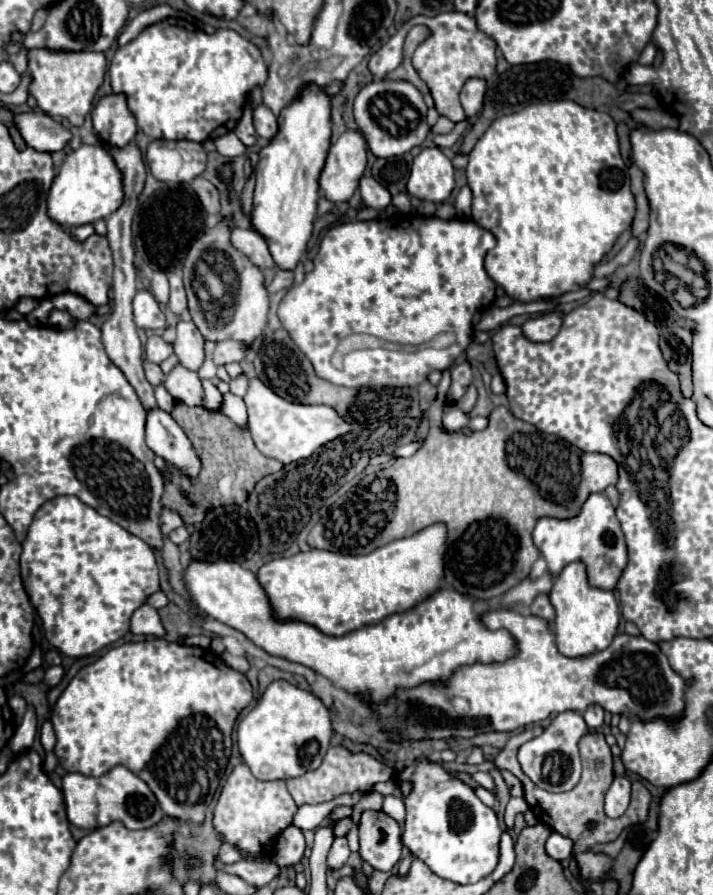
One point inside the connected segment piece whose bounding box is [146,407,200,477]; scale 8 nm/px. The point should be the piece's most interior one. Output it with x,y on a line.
164,436

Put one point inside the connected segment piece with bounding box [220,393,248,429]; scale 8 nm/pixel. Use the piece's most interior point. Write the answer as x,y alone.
233,407

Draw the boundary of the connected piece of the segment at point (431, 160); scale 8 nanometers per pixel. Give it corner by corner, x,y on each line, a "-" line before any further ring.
438,147
422,149
422,153
416,155
412,163
408,193
424,201
442,203
450,197
452,189
454,189
452,161

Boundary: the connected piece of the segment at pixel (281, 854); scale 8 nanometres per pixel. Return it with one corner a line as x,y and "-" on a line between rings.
294,825
286,827
278,839
276,839
276,847
272,853
272,861
278,867
294,867
304,855
304,837
302,831

